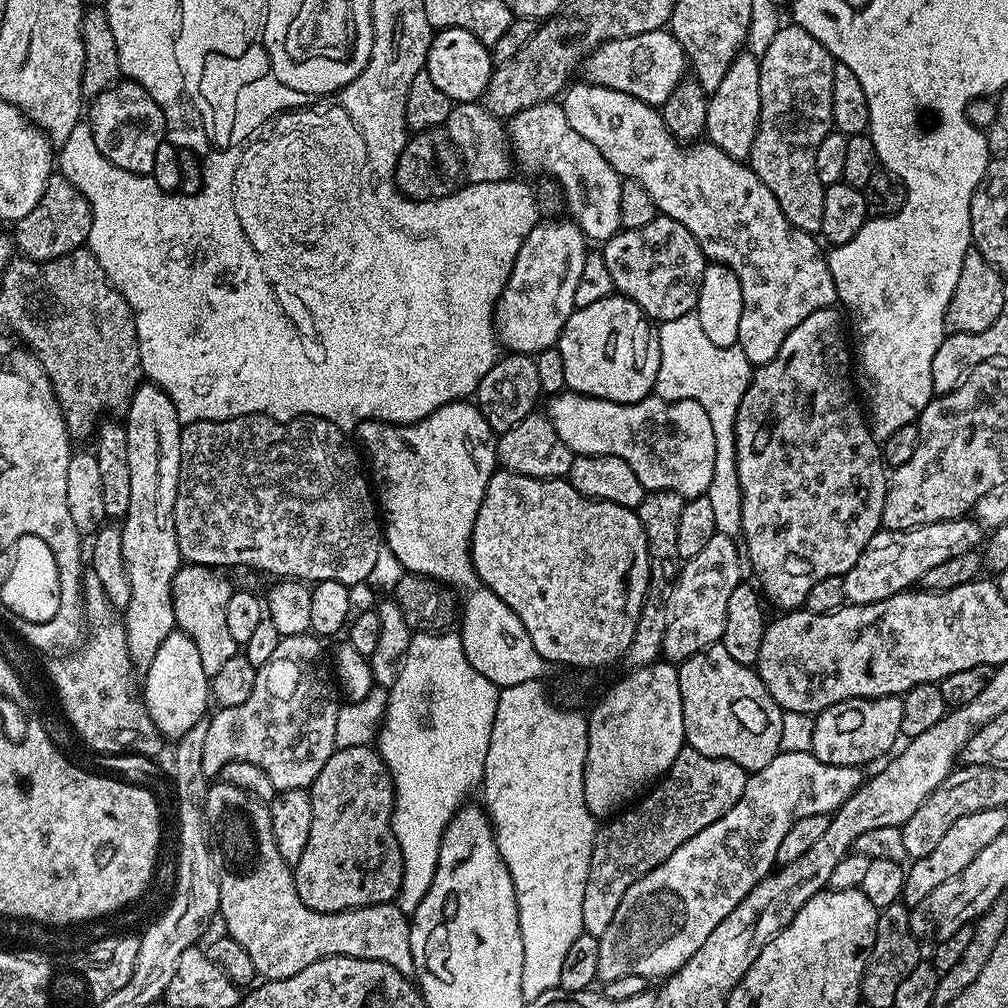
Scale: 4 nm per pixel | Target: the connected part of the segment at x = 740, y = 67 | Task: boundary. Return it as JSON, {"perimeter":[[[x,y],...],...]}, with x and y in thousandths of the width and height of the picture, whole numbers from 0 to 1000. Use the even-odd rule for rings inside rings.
{"perimeter":[[[745,54],[732,55],[728,58],[724,69],[720,69],[712,89],[703,94],[698,126],[701,138],[708,145],[720,149],[724,157],[741,160],[748,145],[755,105],[753,59]]]}

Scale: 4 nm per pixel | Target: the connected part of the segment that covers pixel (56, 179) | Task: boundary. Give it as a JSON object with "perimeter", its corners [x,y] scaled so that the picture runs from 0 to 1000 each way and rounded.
{"perimeter":[[[54,173],[46,181],[46,188],[42,188],[38,204],[34,204],[26,216],[15,219],[15,249],[25,258],[37,260],[62,256],[62,252],[69,252],[74,246],[86,243],[91,216],[90,206],[82,192],[65,176]]]}

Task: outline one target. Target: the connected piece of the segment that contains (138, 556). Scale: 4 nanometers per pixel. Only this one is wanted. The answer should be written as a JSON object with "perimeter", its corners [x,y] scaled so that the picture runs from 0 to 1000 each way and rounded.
{"perimeter":[[[140,379],[131,392],[125,406],[127,417],[125,427],[125,446],[129,446],[129,506],[123,511],[119,529],[121,530],[121,554],[125,560],[125,573],[129,573],[129,597],[121,605],[125,641],[129,645],[132,664],[142,669],[149,665],[157,641],[167,630],[176,626],[171,600],[171,578],[173,569],[181,562],[173,526],[173,498],[179,477],[179,427],[180,420],[173,407],[173,399],[156,381]]]}

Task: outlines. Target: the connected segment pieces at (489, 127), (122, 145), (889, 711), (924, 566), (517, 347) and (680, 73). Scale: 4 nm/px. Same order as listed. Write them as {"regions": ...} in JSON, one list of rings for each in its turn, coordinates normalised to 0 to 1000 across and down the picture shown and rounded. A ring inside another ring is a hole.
{"regions":[[[[476,101],[466,103],[449,102],[442,124],[444,136],[456,155],[459,174],[468,185],[478,181],[494,181],[505,178],[509,173],[510,156],[506,140],[498,119],[484,112]]],[[[126,77],[120,78],[118,81],[106,87],[101,93],[97,93],[90,100],[91,108],[86,108],[85,120],[92,129],[93,140],[101,153],[105,155],[113,163],[121,169],[135,172],[150,172],[153,165],[153,152],[157,149],[157,145],[164,142],[163,134],[163,110],[157,105],[157,101],[153,101],[153,97],[149,97],[149,93],[141,85],[137,85],[131,79]]],[[[844,690],[842,694],[836,694],[815,704],[809,711],[805,747],[815,756],[827,760],[839,760],[840,762],[858,760],[857,758],[871,753],[872,750],[880,751],[890,741],[889,734],[894,733],[894,720],[894,691],[876,690],[864,694]]],[[[964,514],[936,516],[894,528],[880,526],[869,528],[867,534],[863,534],[859,546],[855,546],[851,558],[847,558],[844,565],[836,571],[838,596],[841,599],[866,599],[912,580],[915,569],[919,569],[919,565],[924,565],[926,562],[935,562],[935,558],[939,558],[941,554],[946,554],[950,550],[969,547],[974,540],[972,528],[974,529],[973,521]]],[[[563,216],[533,220],[522,232],[502,284],[490,303],[492,336],[504,349],[531,351],[553,340],[569,309],[569,287],[585,249],[578,228]]],[[[655,28],[645,33],[600,41],[579,56],[578,67],[578,78],[582,82],[625,93],[648,105],[658,105],[667,90],[675,84],[675,80],[680,78],[681,57],[677,46],[667,37],[666,31]]]]}

